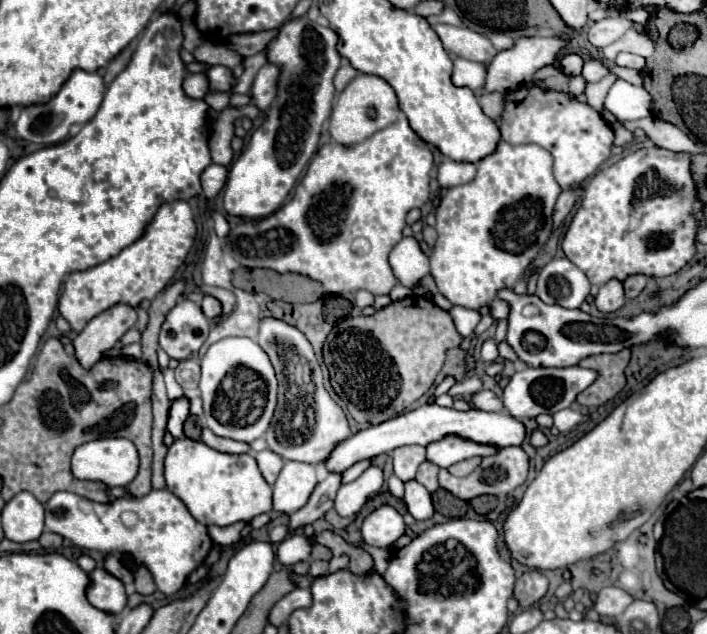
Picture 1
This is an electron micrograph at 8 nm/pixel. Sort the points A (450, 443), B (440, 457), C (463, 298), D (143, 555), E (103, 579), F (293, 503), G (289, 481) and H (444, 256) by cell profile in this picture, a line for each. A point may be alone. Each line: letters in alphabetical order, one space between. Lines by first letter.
A B
C H
D
E
F G

